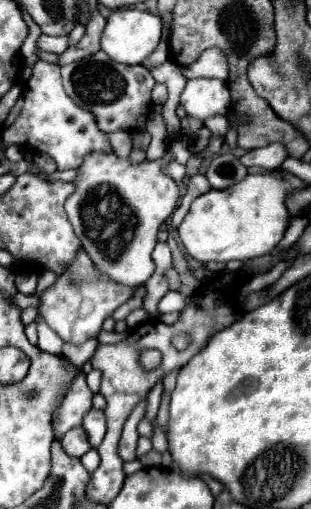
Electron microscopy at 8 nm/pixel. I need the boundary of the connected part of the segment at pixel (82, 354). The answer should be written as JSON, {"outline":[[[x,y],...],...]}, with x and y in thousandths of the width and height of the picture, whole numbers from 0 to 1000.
{"outline":[[[289,666],[289,670],[277,670],[277,674],[270,674],[270,678],[257,678],[257,682],[206,678],[199,694],[206,694],[206,697],[219,697],[219,705],[225,705],[232,713],[244,713],[244,721],[270,721],[270,713],[302,697],[309,678],[315,678],[315,666]]]}

